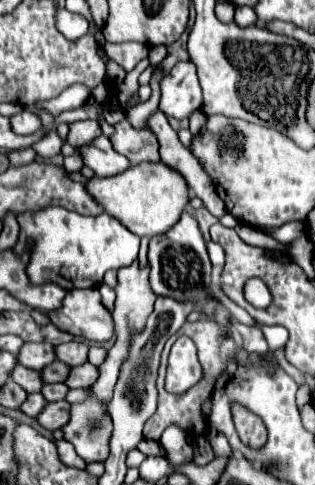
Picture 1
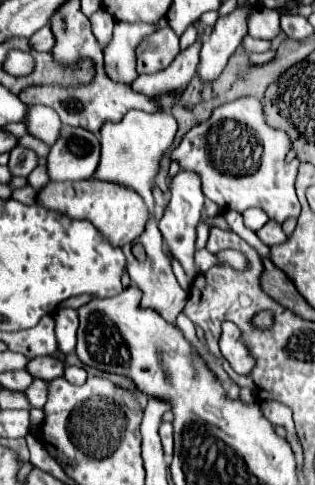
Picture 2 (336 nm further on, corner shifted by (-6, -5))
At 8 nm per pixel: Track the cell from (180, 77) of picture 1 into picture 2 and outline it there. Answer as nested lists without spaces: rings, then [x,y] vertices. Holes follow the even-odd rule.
[[[245,2],[237,6],[231,14],[217,20],[217,24],[213,26],[213,34],[203,42],[201,48],[201,62],[197,74],[203,82],[211,82],[223,72],[229,56],[247,36],[247,18],[253,8],[253,4]]]

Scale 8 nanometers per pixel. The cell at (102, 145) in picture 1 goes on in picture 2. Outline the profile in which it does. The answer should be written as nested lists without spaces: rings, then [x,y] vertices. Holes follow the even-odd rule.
[[[63,126],[47,154],[49,180],[87,180],[99,164],[99,138],[83,128]]]

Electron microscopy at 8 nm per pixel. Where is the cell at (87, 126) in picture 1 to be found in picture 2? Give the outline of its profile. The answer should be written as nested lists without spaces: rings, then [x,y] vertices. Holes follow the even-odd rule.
[[[27,106],[27,114],[23,118],[27,132],[35,138],[39,138],[43,144],[53,144],[59,136],[61,130],[61,122],[59,116],[55,114],[55,110],[47,108],[47,106]]]

